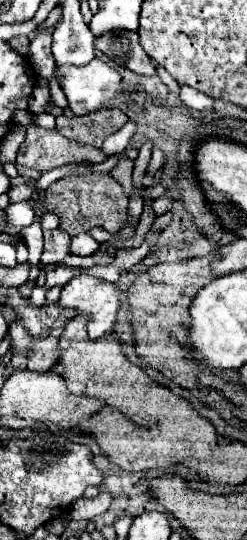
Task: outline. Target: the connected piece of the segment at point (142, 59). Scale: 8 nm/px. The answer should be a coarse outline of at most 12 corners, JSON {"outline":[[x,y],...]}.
{"outline":[[112,32],[96,48],[118,66],[156,76],[136,32]]}

